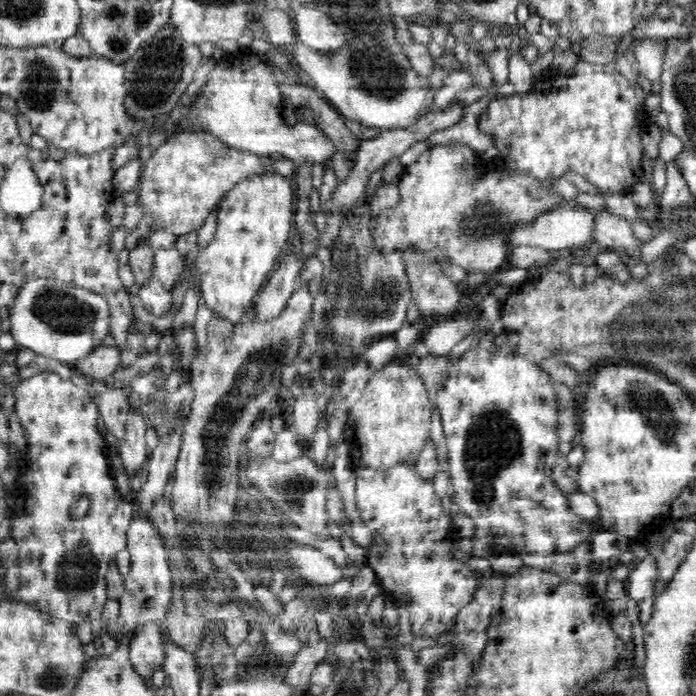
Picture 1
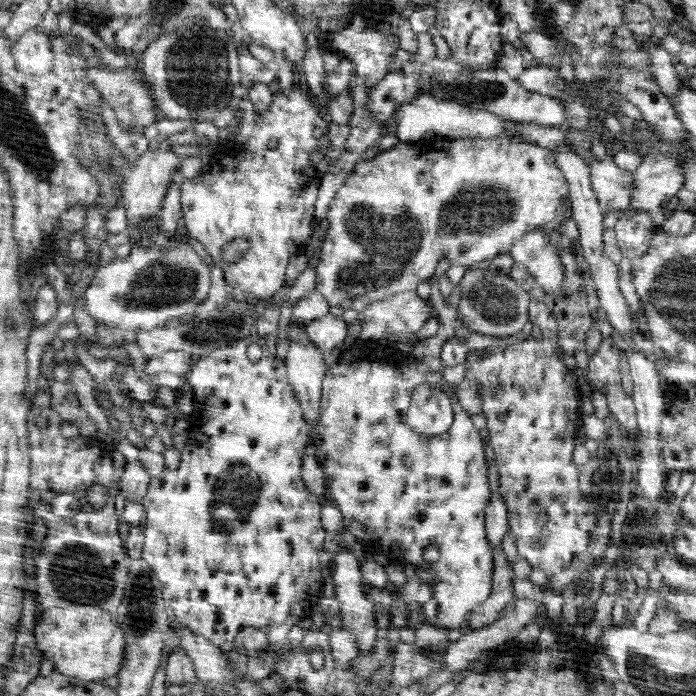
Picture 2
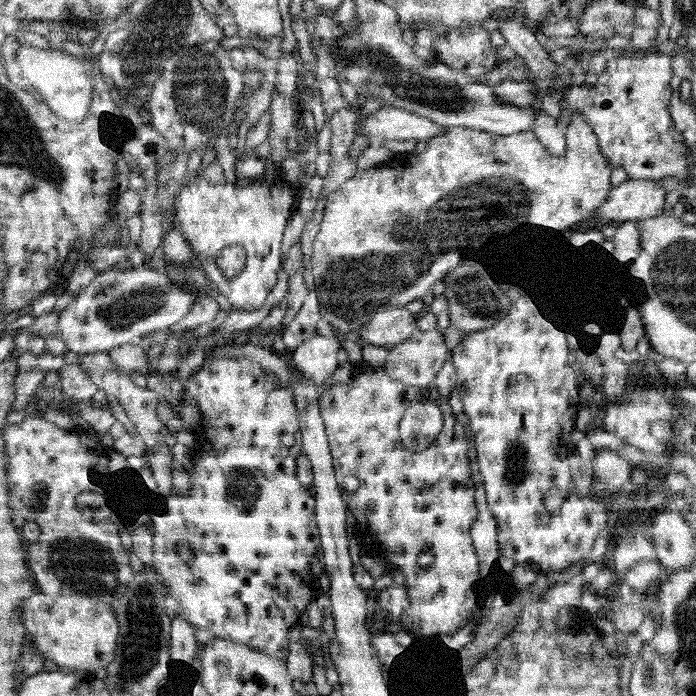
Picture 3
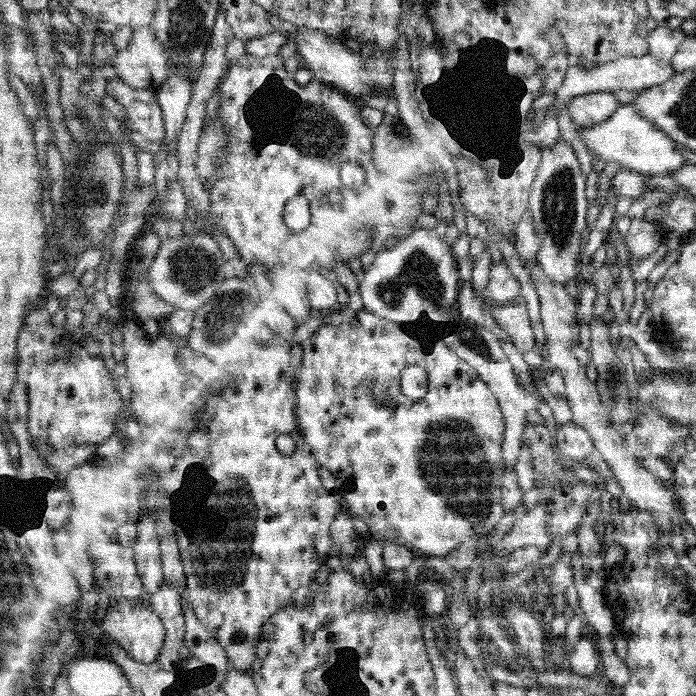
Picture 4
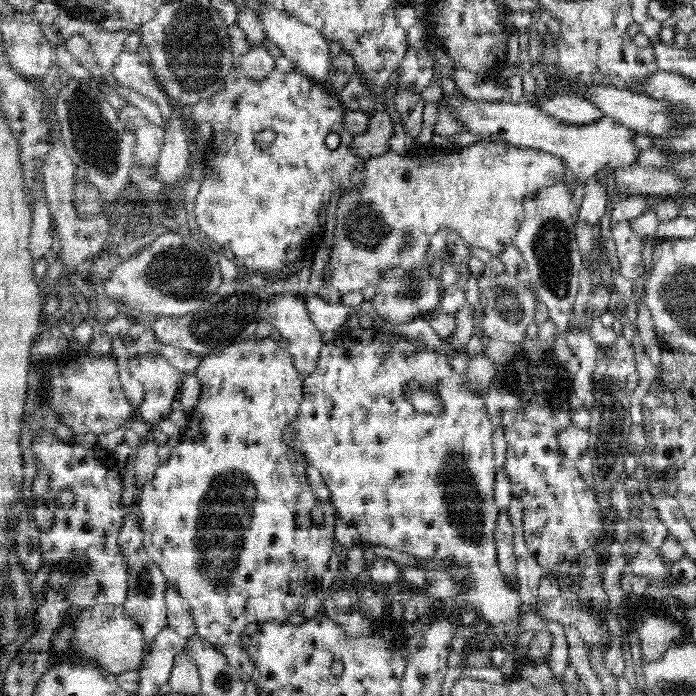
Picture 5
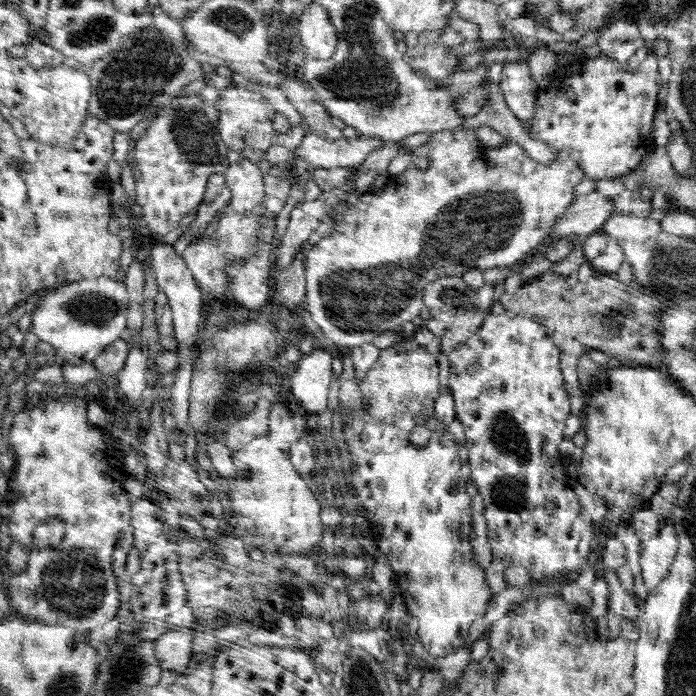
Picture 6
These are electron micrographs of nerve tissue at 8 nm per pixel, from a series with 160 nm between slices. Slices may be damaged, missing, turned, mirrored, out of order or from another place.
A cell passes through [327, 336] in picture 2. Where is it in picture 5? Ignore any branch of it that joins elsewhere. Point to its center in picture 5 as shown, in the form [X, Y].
[327, 318]

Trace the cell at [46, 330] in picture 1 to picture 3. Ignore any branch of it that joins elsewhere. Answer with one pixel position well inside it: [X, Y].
[115, 308]

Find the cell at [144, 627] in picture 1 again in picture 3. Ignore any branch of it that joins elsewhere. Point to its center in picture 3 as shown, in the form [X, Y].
[183, 645]

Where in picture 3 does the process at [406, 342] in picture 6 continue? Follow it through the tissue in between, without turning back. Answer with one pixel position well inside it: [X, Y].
[418, 361]

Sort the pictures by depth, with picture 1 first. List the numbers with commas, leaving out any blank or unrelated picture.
1, 6, 3, 2, 5, 4

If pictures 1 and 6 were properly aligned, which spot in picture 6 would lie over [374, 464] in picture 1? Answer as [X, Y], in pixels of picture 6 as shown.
[387, 450]

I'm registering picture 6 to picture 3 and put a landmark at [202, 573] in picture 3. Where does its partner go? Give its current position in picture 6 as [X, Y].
[206, 574]

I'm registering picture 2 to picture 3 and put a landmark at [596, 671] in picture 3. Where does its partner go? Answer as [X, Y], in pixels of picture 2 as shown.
[596, 669]

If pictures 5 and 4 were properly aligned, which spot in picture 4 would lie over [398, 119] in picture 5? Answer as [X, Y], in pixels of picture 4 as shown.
[395, 124]

